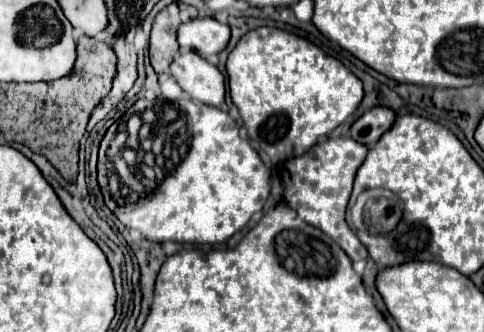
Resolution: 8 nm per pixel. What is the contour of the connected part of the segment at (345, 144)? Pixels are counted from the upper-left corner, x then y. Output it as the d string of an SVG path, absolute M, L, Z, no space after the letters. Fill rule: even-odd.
M337 137L337 139L323 139L301 157L289 159L283 166L278 166L285 181L285 197L289 199L289 203L295 203L293 205L295 213L309 225L315 225L317 229L327 233L339 247L343 247L343 251L349 255L351 261L369 257L365 245L355 237L355 233L349 229L345 221L345 207L349 203L353 179L359 165L365 161L365 155L367 155L365 145L353 141L351 137Z

